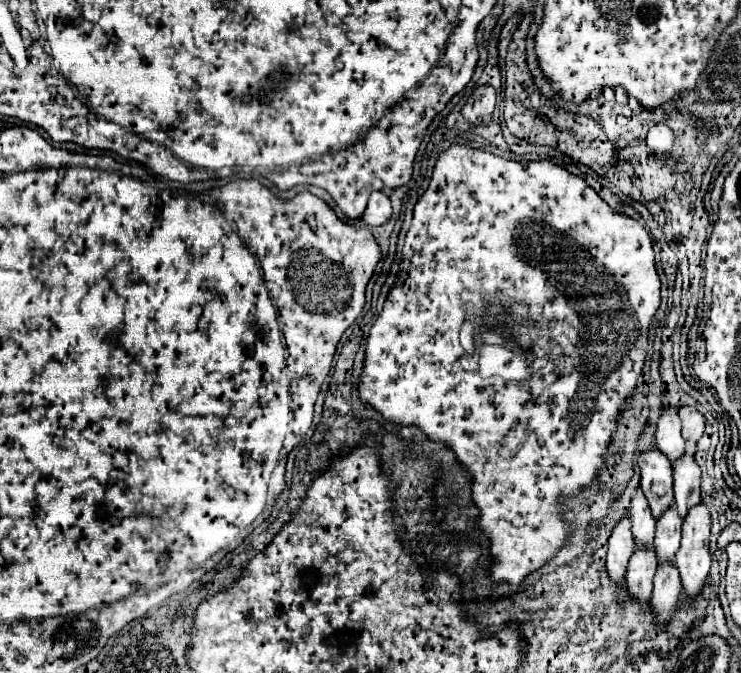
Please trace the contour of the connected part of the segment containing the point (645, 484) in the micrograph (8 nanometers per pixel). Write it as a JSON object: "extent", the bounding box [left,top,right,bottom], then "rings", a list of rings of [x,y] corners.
{"extent":[639,447,673,517],"rings":[[[649,447],[639,455],[641,487],[655,517],[673,503],[673,465],[657,447]]]}

